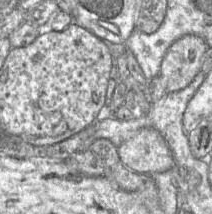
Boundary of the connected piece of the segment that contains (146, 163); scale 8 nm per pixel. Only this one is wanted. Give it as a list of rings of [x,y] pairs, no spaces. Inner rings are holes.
[[[154,127],[140,129],[117,147],[122,163],[137,173],[154,175],[171,169],[172,153],[160,132]]]

